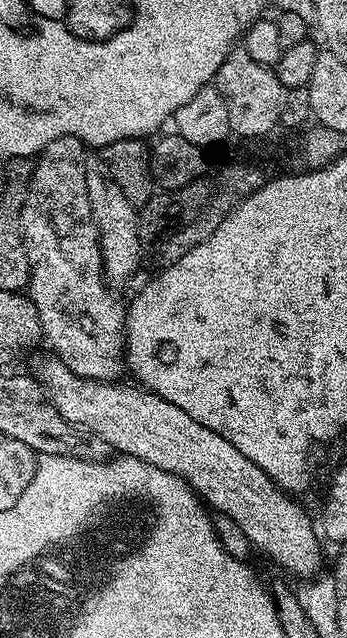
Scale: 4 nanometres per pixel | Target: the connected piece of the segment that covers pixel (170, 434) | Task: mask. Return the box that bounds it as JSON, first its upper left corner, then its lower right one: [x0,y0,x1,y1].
[36,359,323,578]

